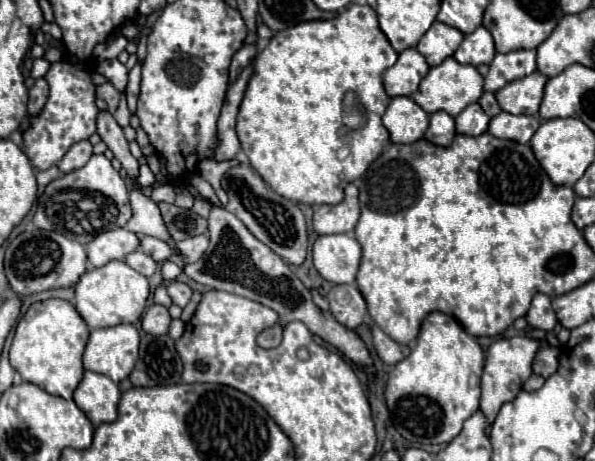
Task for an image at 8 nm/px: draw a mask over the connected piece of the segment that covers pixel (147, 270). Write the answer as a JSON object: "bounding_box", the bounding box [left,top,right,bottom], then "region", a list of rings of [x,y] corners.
{"bounding_box":[125,250,157,276],"region":[[[135,250],[135,252],[131,252],[127,258],[125,258],[125,262],[133,268],[133,270],[137,270],[139,274],[143,274],[143,276],[151,276],[155,270],[157,270],[157,264],[155,264],[155,260],[151,258],[151,256],[147,256],[147,254],[143,254],[141,250]]]}

